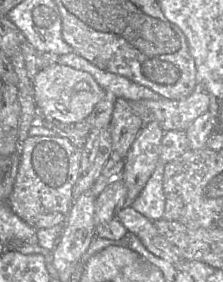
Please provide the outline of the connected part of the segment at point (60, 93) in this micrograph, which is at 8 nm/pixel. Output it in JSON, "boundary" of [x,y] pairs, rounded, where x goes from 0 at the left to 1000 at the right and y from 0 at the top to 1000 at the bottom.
{"boundary":[[[265,220],[184,245],[152,280],[157,365],[175,404],[215,426],[287,440],[381,429],[471,333],[475,323],[404,259]]]}

